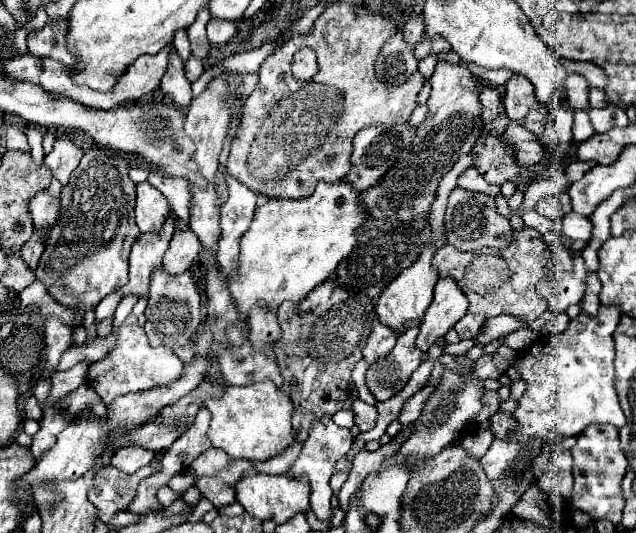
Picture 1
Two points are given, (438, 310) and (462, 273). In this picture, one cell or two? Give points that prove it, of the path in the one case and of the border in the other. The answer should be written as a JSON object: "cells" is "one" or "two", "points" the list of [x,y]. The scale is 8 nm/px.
{"cells":"two","points":[[440,278],[450,277],[453,281],[456,281],[459,289],[467,297],[467,312],[464,317],[457,321],[453,328]]}

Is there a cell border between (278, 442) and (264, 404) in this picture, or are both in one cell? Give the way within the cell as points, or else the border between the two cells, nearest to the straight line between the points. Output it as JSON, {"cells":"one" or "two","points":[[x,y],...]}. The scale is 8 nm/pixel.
{"cells":"one","points":[[265,438]]}

